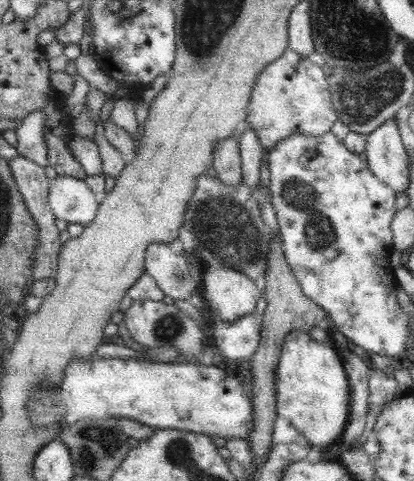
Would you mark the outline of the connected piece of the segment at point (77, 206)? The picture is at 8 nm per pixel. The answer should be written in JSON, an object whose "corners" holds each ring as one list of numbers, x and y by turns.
{"corners":[[58,175,51,181,49,204,57,219,85,227,96,219,101,202,85,180]]}

